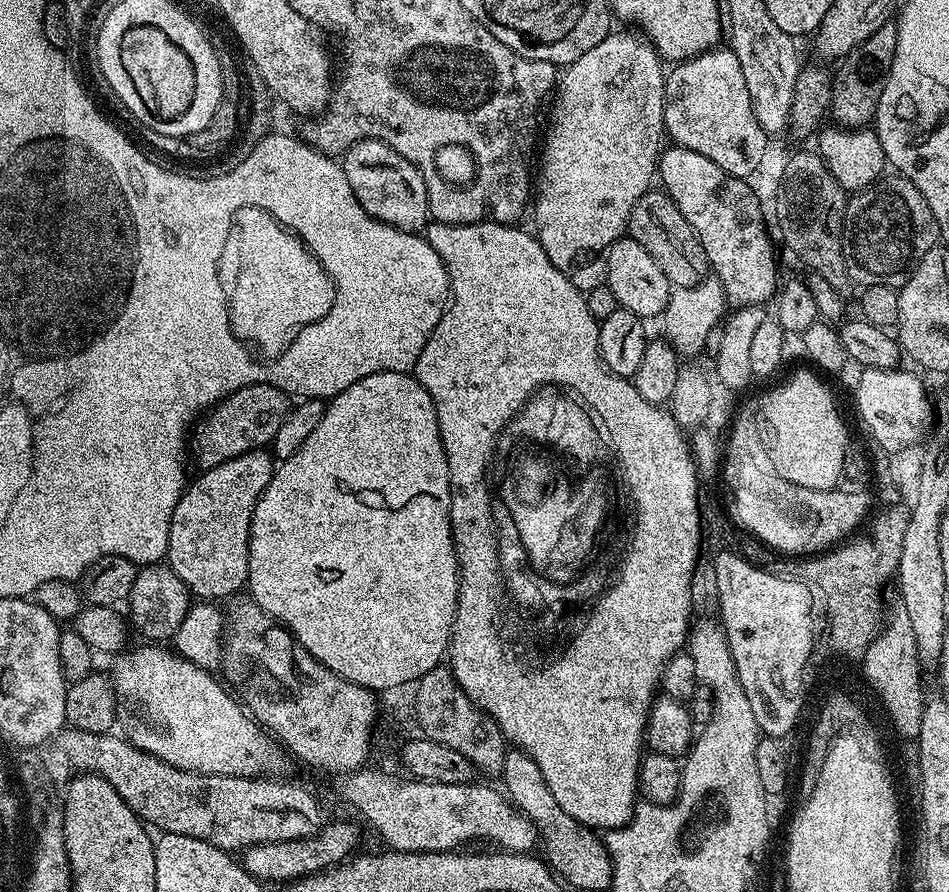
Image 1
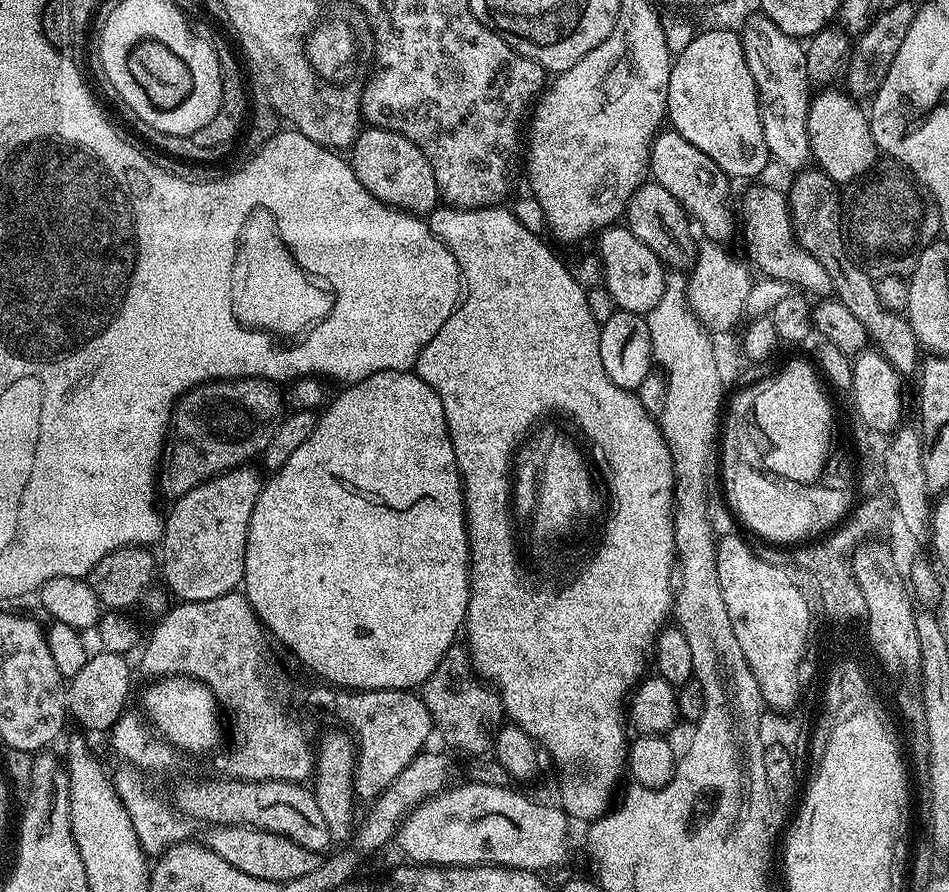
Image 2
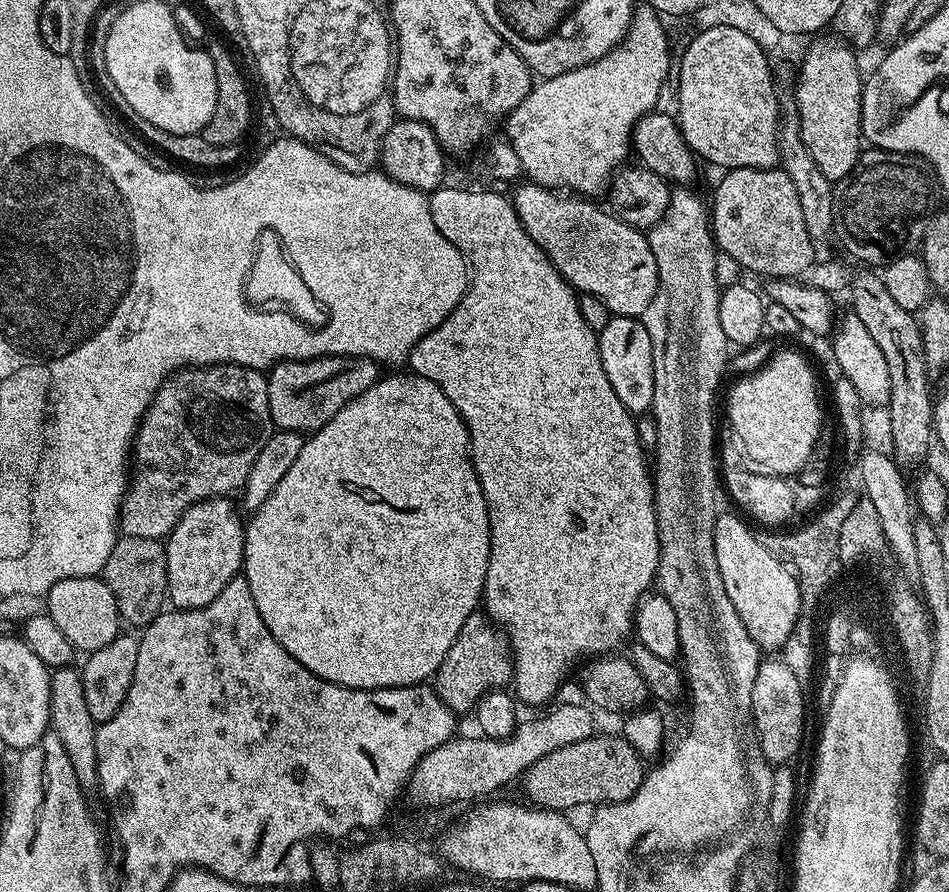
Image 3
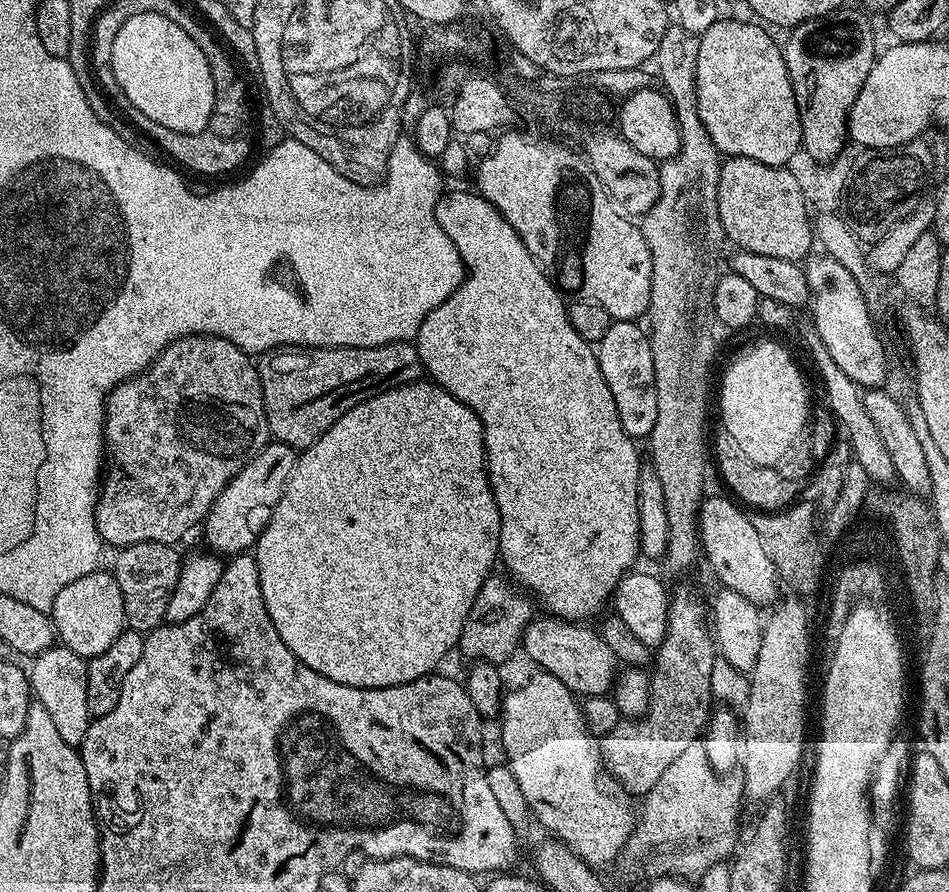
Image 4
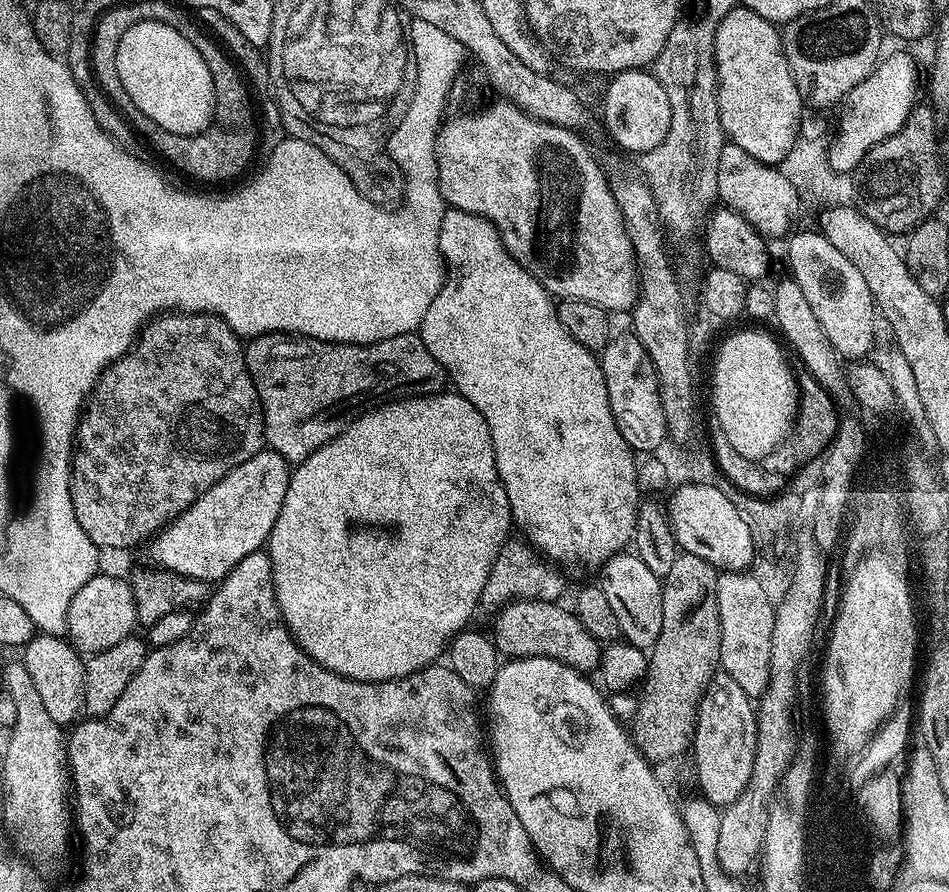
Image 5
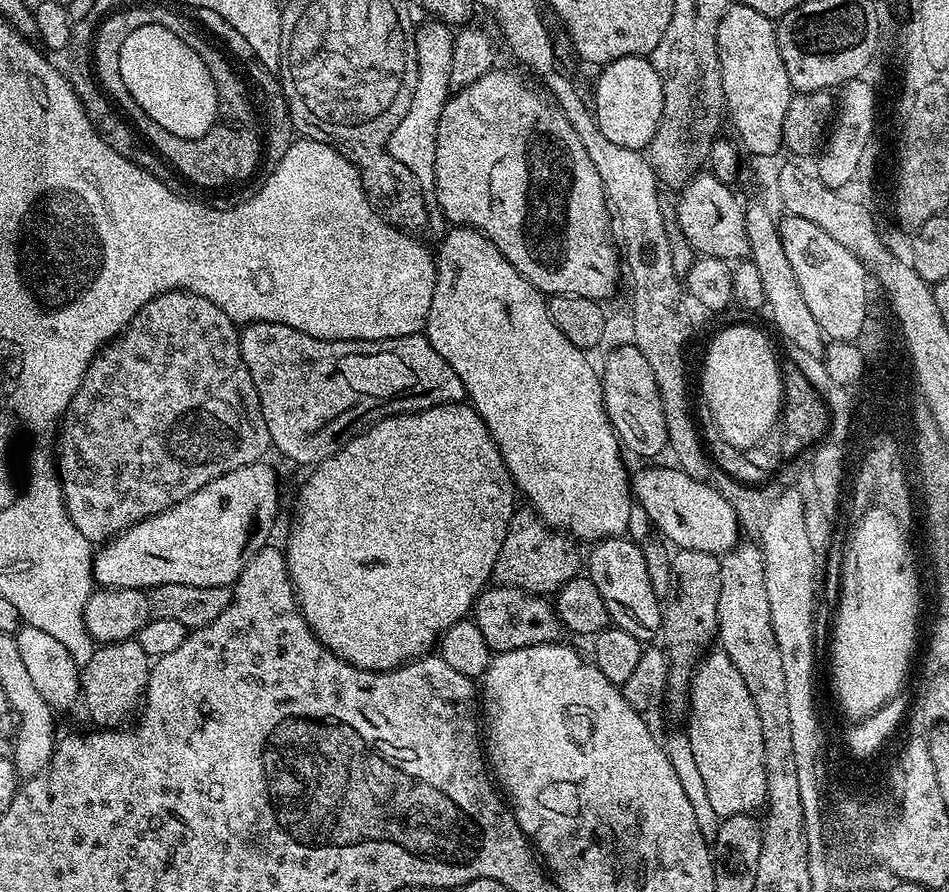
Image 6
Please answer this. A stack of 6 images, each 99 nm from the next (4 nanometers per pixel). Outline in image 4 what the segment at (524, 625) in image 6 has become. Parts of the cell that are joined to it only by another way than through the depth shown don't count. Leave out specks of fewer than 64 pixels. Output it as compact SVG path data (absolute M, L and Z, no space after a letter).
M547 614L533 619L524 631L522 652L537 665L539 671L548 672L580 698L606 696L611 693L618 675L618 661L614 650L595 627L584 622L561 620Z

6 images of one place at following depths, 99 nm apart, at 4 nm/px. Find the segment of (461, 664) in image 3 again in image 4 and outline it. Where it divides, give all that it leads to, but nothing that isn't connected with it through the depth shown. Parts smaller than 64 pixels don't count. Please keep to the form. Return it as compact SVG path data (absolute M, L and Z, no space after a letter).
M507 575L488 576L482 590L478 590L478 598L474 598L474 606L470 606L470 614L466 614L458 652L469 656L469 661L487 662L497 666L503 665L503 660L510 659L518 652L524 639L524 631L534 619L533 601L527 595L524 597L519 594L524 595L513 587Z

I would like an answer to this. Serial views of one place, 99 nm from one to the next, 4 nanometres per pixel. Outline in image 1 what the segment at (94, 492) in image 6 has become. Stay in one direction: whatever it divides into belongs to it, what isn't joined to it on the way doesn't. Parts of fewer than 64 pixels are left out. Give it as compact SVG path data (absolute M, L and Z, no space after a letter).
M251 384L232 392L207 414L201 415L190 436L190 456L196 459L197 469L213 468L230 458L238 458L238 454L253 452L255 448L267 449L274 434L278 434L278 426L282 426L289 414L288 400L289 393L272 384Z

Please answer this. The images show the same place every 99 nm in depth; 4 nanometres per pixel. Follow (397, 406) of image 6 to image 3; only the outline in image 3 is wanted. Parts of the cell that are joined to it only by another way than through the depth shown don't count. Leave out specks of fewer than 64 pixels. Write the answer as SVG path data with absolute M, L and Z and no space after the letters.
M319 356L313 360L283 360L267 369L270 418L281 432L311 434L322 426L346 402L358 398L382 375L381 365L361 356Z

